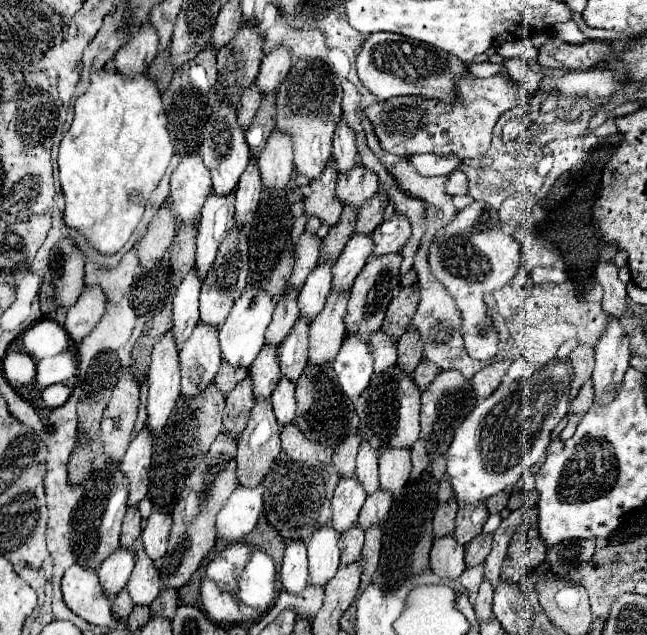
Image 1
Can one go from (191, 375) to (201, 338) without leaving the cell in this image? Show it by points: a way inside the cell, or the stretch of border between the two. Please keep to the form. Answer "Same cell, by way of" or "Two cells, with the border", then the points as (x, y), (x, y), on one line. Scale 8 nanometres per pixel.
Same cell, by way of (186, 358)

